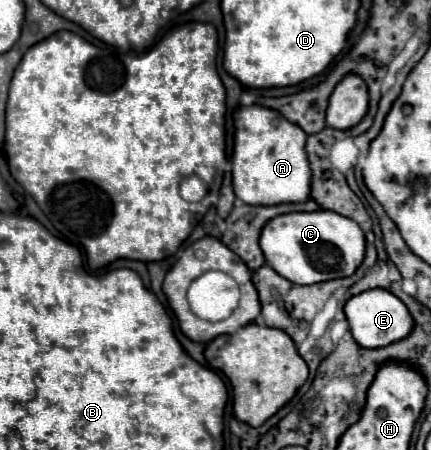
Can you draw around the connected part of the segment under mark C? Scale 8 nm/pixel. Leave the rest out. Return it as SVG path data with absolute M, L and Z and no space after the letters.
M290 212L280 214L262 228L262 252L266 264L294 284L316 284L352 276L364 258L364 234L360 226L336 212Z

